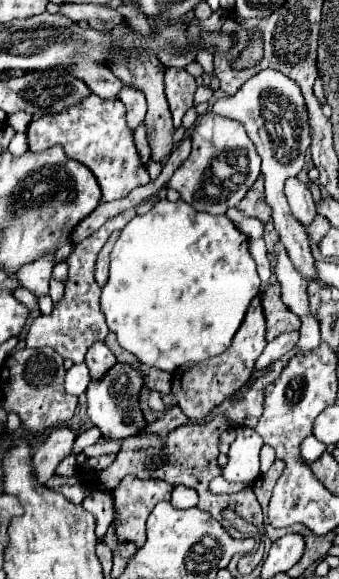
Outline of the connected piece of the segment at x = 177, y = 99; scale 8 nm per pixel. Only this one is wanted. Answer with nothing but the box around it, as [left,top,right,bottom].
[166,68,196,128]

